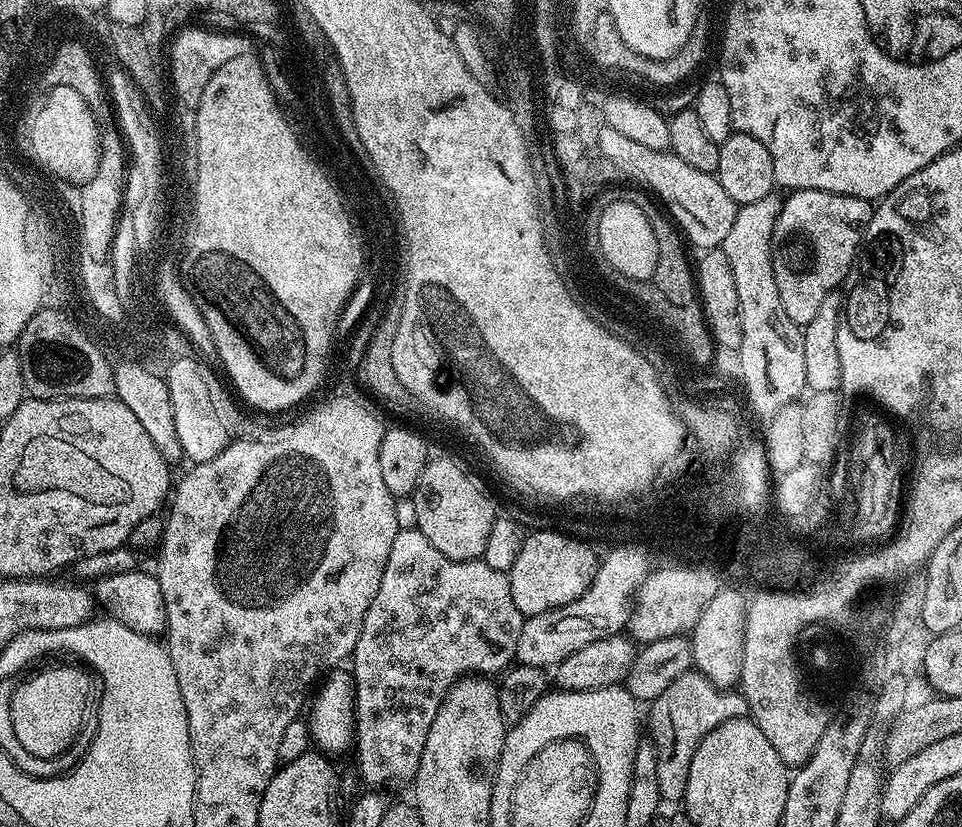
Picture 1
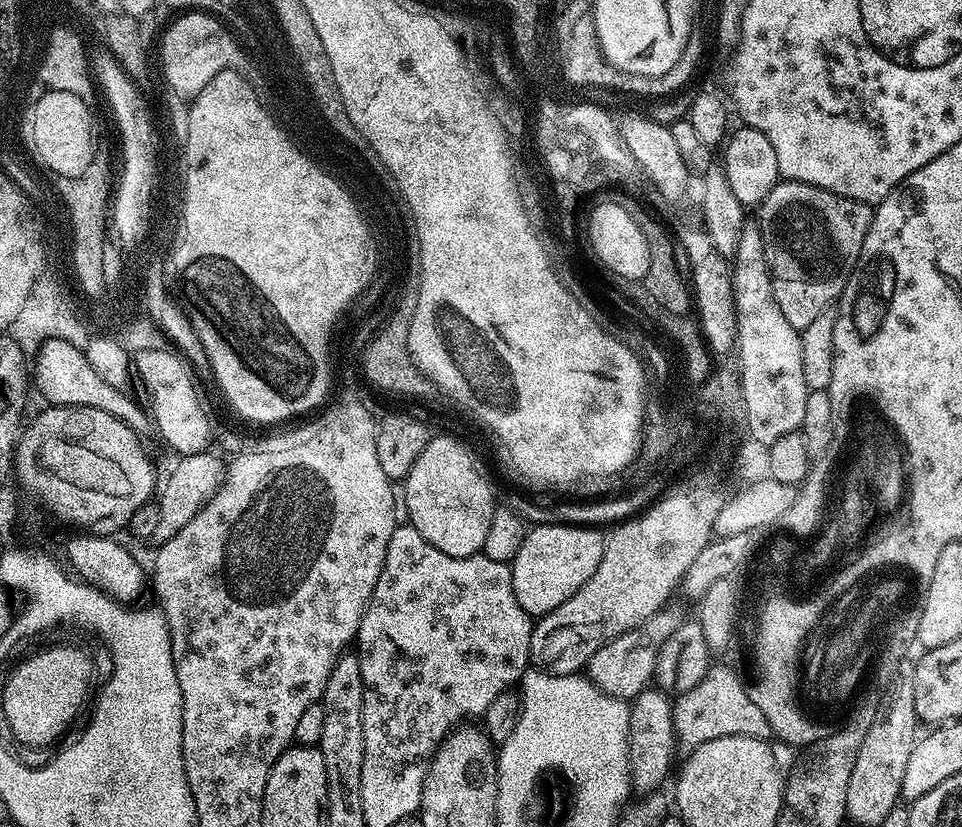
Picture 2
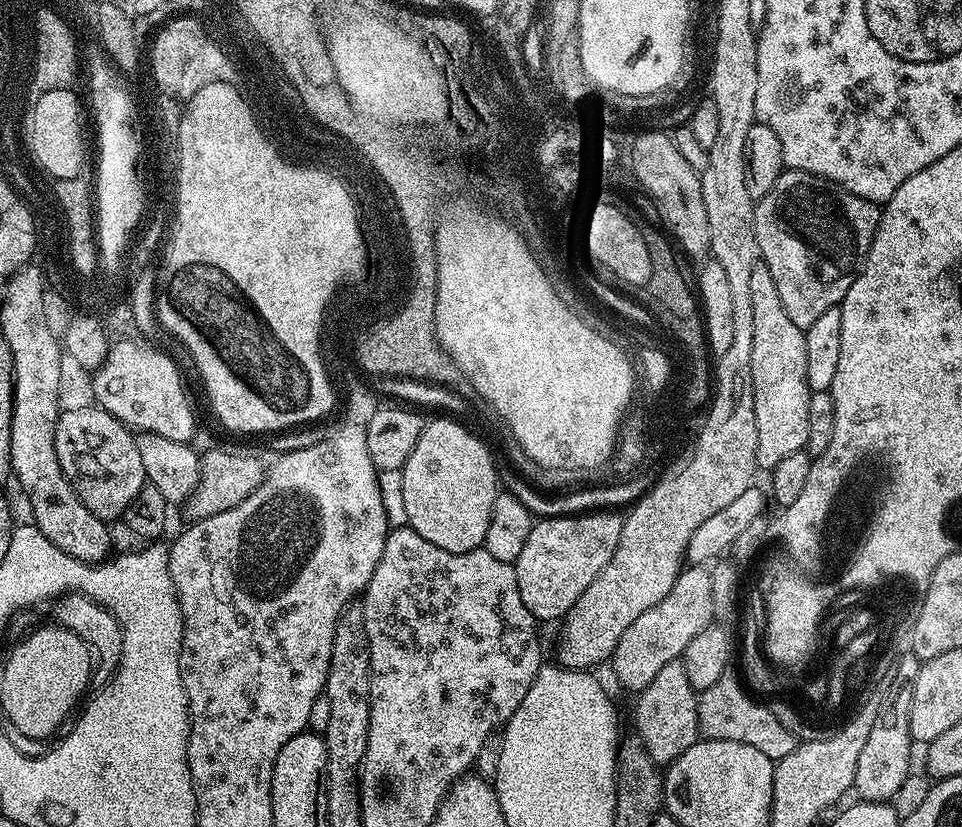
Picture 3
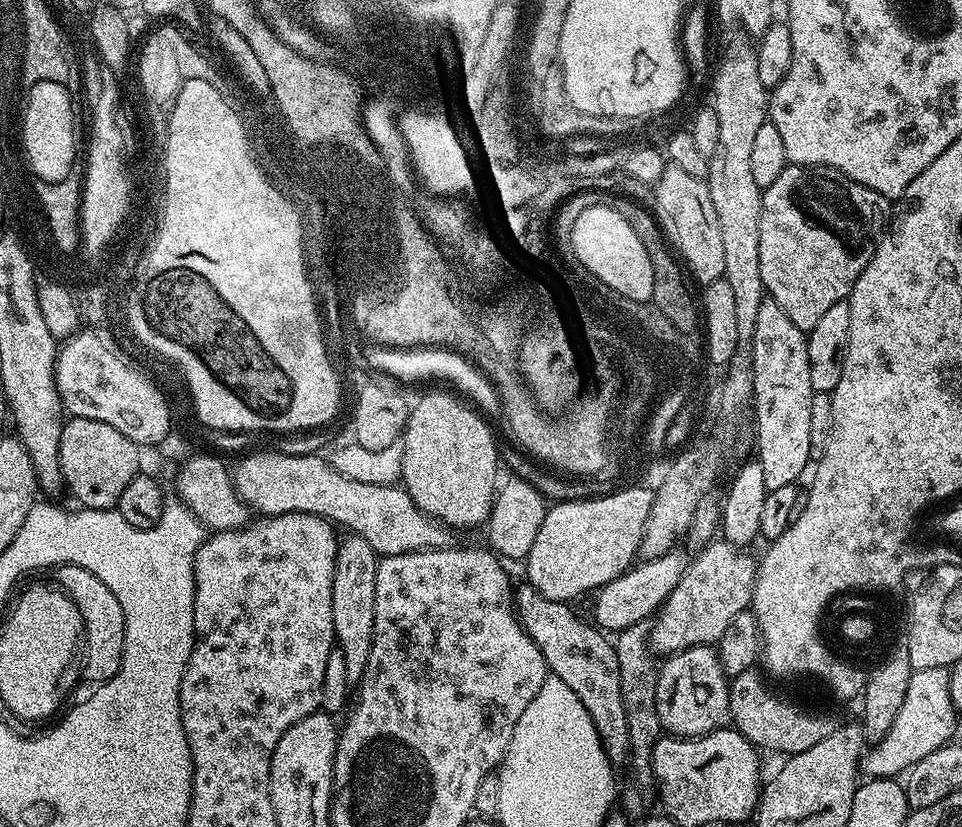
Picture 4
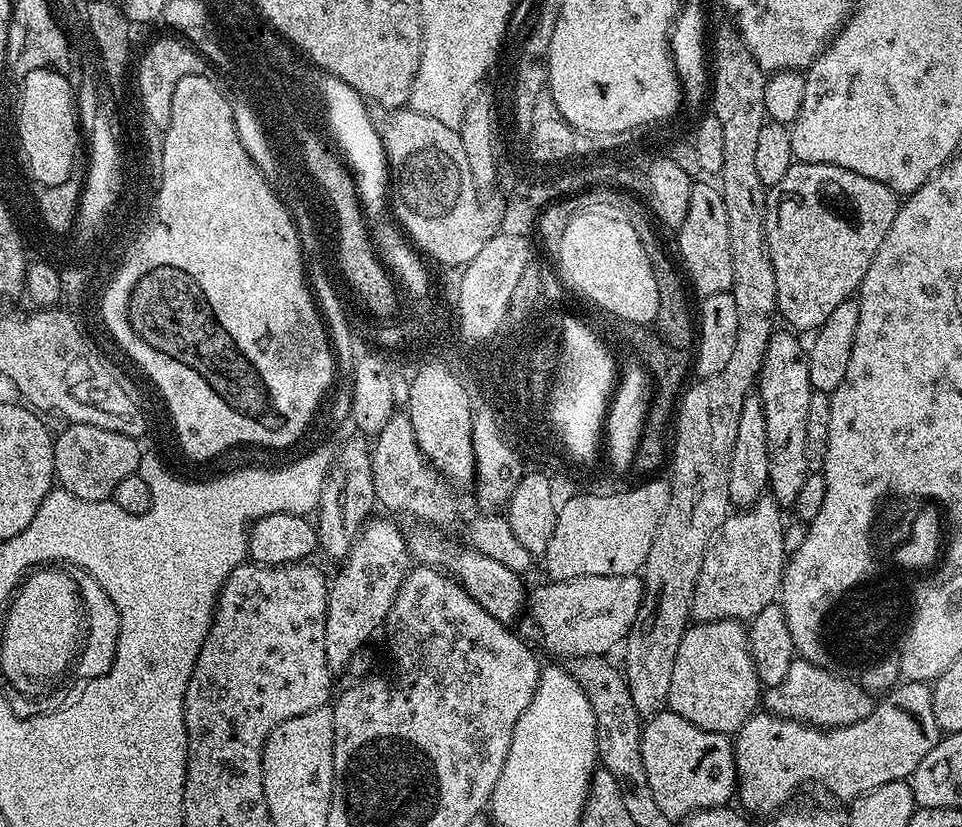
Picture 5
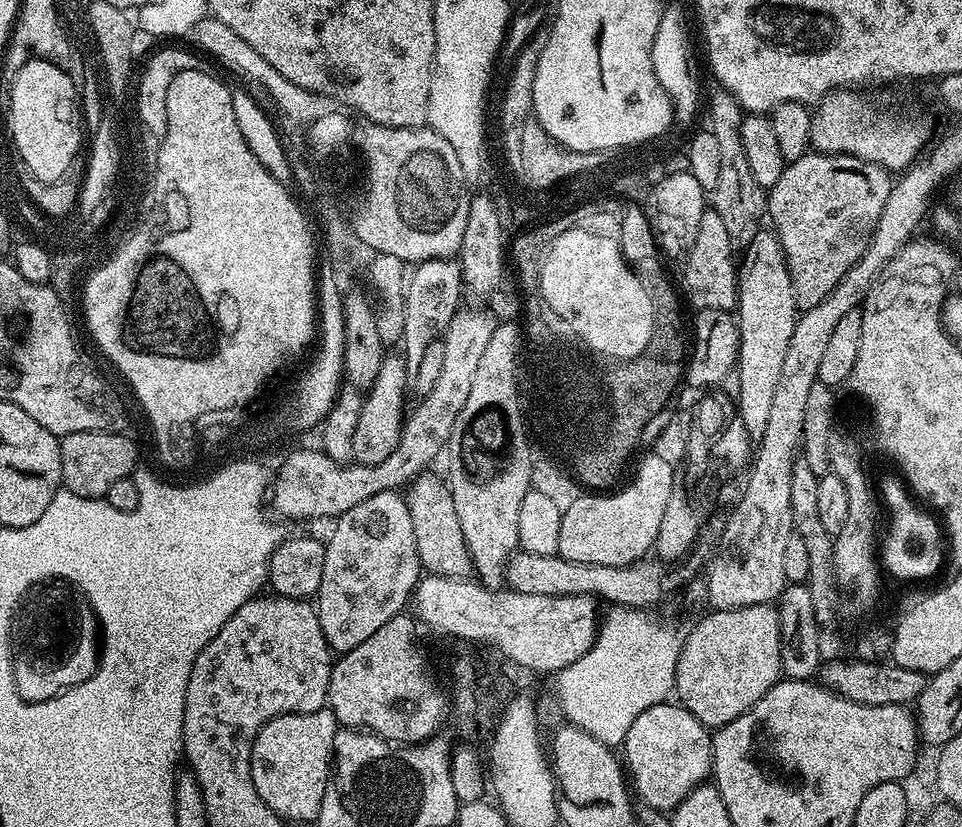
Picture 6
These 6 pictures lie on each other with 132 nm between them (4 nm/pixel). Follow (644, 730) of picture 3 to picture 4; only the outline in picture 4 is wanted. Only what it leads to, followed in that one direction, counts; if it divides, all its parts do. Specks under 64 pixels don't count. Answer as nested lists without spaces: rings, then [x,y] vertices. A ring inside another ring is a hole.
[[[699,644],[669,656],[659,665],[656,677],[656,709],[661,729],[667,735],[687,738],[717,732],[729,723],[729,677],[720,665],[715,647]]]

